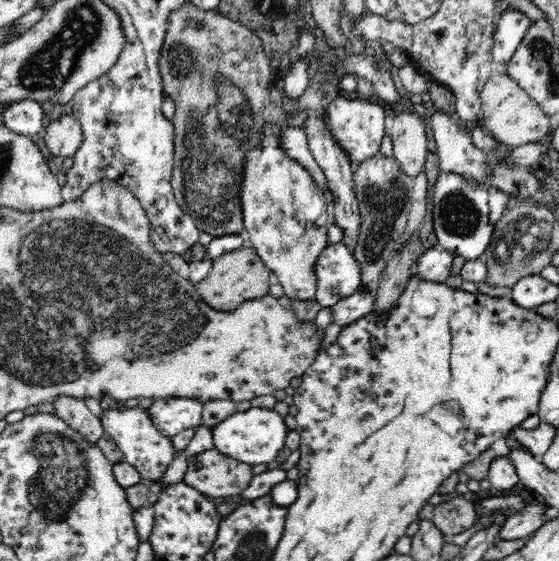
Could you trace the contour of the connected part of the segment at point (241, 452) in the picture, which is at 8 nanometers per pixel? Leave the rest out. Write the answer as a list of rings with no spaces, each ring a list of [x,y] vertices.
[[[252,407],[247,411],[235,412],[218,423],[212,428],[212,438],[215,449],[220,453],[253,466],[276,459],[279,450],[285,446],[288,430],[283,417],[274,409]]]

